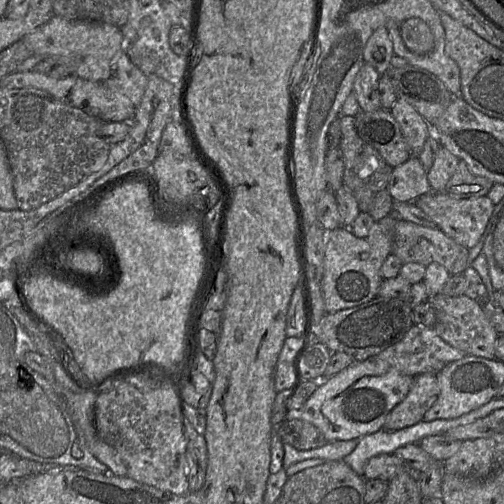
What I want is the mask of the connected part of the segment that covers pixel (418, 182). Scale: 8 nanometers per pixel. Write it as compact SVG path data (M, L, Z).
M417 156L393 168L388 183L388 192L395 202L414 202L432 190L427 177L428 171Z

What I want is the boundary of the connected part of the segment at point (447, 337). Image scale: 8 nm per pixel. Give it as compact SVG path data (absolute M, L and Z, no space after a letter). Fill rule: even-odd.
M440 293L428 298L435 310L434 330L452 347L466 355L496 359L495 341L498 334L482 309L481 302L466 295L449 297Z

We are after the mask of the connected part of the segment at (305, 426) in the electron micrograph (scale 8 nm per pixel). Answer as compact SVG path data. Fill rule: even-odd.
M286 418L279 427L279 436L297 450L310 450L324 446L327 441L311 423L300 418Z

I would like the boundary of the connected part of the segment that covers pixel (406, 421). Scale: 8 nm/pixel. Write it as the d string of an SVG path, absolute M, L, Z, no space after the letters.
M421 374L414 377L405 398L387 415L383 429L400 430L420 422L439 395L436 374Z

